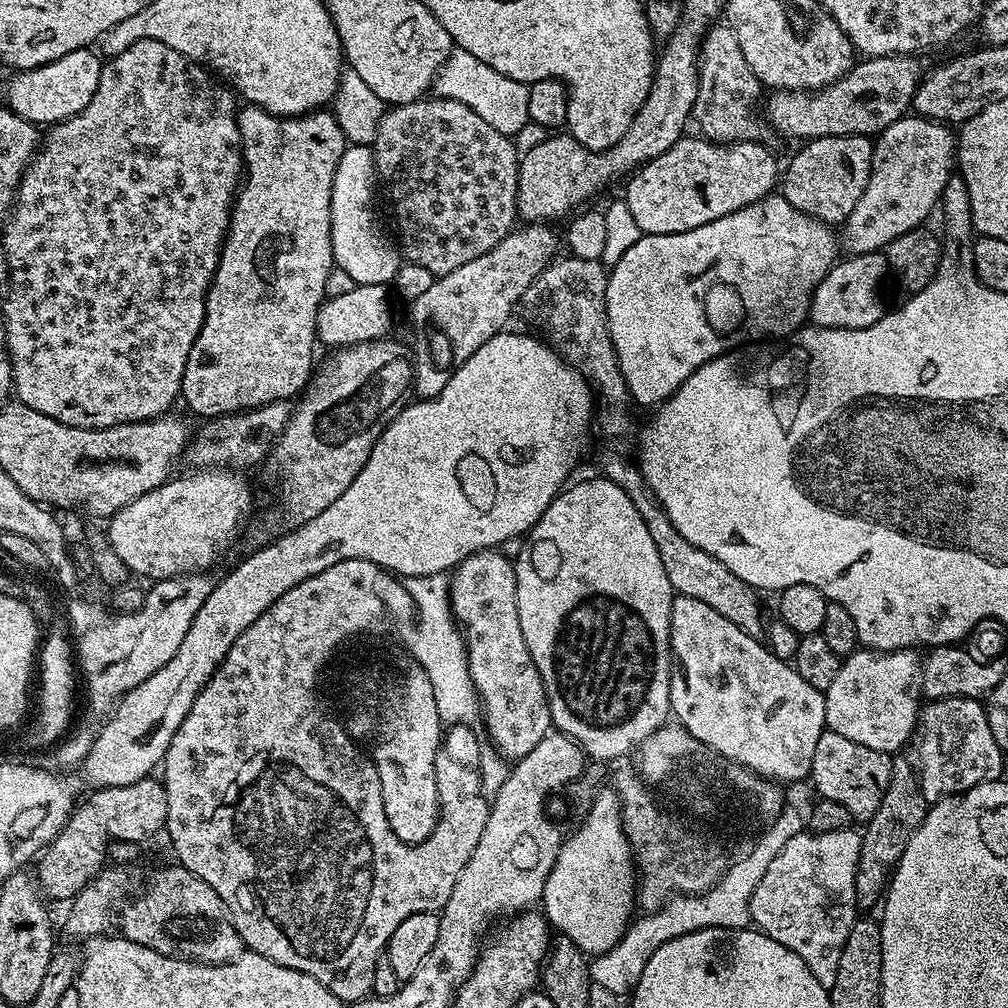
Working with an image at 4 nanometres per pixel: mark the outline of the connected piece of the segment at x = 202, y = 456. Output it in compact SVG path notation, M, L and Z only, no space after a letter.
M275 400L261 408L209 419L200 437L191 441L186 460L196 470L244 470L247 464L256 464L271 453L290 422L292 410L293 405L289 401Z

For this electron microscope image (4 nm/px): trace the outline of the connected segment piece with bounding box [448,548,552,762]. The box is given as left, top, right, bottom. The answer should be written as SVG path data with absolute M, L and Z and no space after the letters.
M488 548L484 552L470 554L462 563L456 565L451 573L448 585L448 601L452 604L452 615L455 616L457 625L459 625L464 634L464 650L468 658L470 678L472 679L472 685L476 687L476 695L480 701L484 728L488 731L489 738L492 739L493 745L491 744L491 747L505 761L515 762L521 760L523 756L530 754L530 750L534 750L534 746L538 746L538 742L542 742L544 735L550 731L552 728L552 715L550 714L544 683L538 674L538 666L534 666L534 658L530 658L530 650L526 650L526 638L522 638L522 622L518 622L518 586L516 585L515 563L504 552L495 548Z

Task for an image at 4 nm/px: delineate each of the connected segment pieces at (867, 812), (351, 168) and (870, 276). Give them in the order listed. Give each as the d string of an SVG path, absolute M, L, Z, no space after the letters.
M826 730L818 738L818 746L814 746L810 784L816 787L817 797L839 802L850 810L853 821L866 822L878 810L886 794L892 762L889 753L858 746L858 742L850 742L850 738Z
M348 144L334 174L334 186L331 194L332 218L332 259L335 267L350 274L353 284L386 284L391 285L392 279L400 272L402 257L395 243L388 241L380 220L376 217L376 188L378 192L378 177L376 175L376 158L367 144Z
M883 251L849 255L844 259L832 265L812 295L810 320L817 328L865 328L884 317L886 305L880 291L884 279L889 279L890 269Z

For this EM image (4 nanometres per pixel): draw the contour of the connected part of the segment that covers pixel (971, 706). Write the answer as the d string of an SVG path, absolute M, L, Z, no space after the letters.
M959 696L927 701L916 717L915 744L914 764L924 799L929 805L970 790L975 784L998 780L1005 775L1005 753L998 742L994 742L994 734L990 734L988 713L979 699Z

